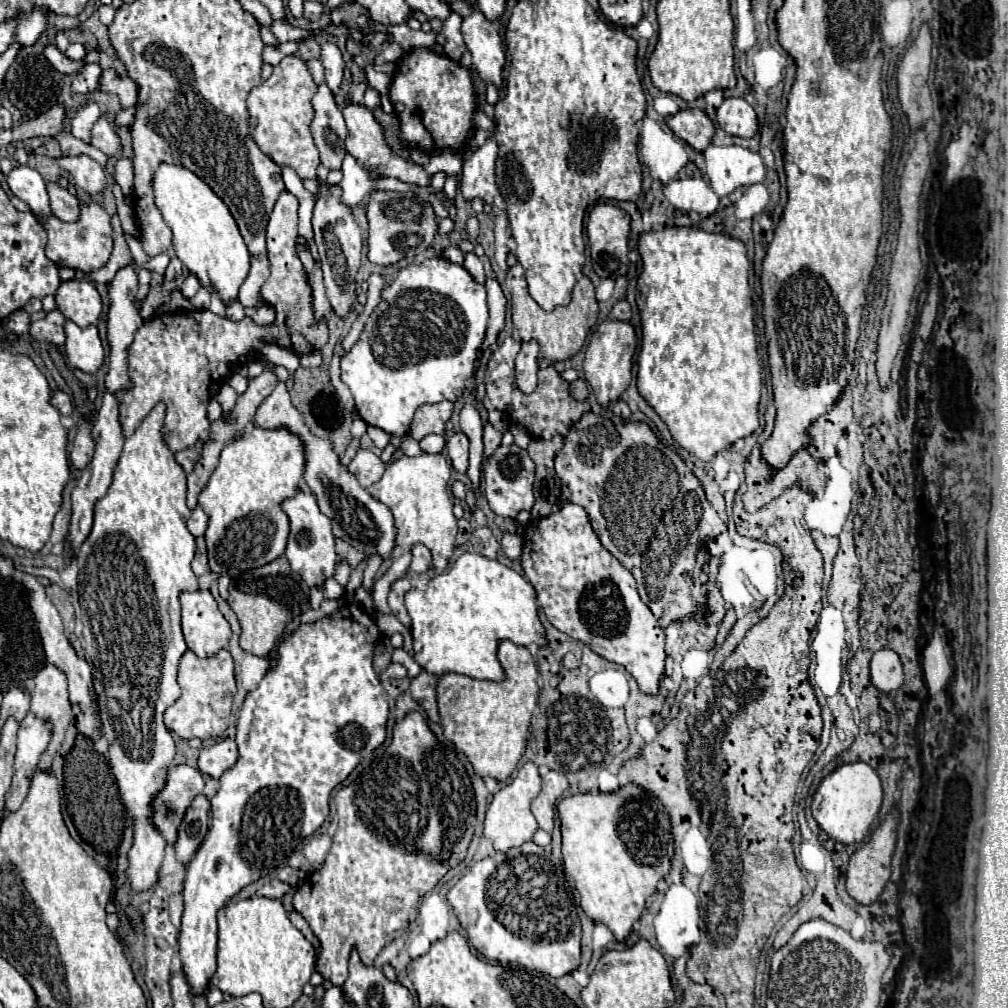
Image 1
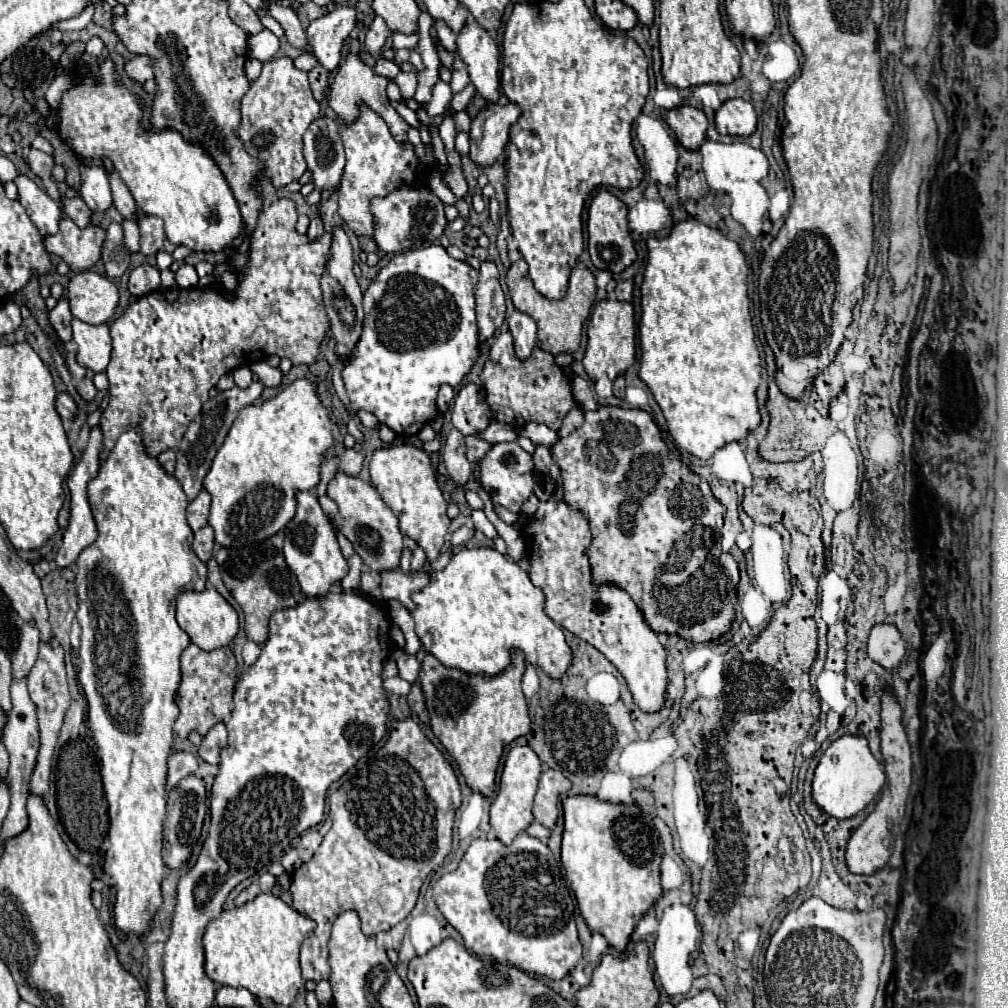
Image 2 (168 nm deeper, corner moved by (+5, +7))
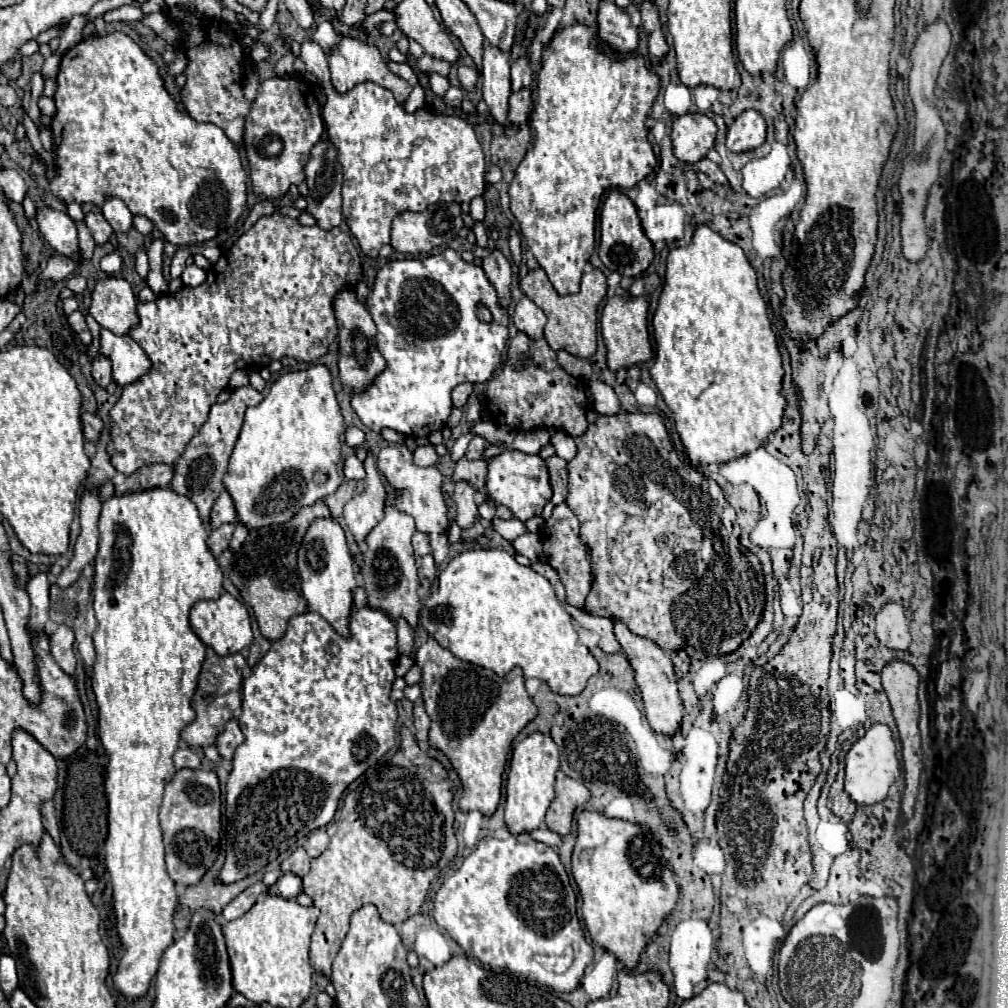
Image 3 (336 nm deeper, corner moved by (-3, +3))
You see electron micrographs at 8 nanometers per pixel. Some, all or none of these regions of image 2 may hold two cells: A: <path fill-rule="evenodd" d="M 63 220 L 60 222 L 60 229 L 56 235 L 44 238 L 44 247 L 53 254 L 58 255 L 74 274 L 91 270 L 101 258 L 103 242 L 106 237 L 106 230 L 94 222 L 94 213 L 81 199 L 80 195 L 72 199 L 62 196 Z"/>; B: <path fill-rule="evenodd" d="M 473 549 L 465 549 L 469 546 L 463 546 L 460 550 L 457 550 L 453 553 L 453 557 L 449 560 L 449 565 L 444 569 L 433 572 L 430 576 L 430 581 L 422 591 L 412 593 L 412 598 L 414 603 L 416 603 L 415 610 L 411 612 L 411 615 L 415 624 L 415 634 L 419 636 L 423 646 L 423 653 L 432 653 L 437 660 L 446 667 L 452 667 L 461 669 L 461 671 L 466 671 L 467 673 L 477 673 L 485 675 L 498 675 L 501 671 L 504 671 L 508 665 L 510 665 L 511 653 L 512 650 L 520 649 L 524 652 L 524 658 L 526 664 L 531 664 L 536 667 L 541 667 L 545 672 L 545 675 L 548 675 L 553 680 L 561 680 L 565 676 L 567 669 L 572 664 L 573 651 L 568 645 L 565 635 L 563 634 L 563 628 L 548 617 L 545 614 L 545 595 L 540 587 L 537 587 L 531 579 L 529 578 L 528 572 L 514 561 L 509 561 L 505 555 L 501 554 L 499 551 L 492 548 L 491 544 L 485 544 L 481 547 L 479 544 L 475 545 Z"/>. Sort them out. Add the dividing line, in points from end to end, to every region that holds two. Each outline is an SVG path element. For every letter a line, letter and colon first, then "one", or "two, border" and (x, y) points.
A: two, border (64, 218), (72, 220), (82, 228), (94, 222)
B: one

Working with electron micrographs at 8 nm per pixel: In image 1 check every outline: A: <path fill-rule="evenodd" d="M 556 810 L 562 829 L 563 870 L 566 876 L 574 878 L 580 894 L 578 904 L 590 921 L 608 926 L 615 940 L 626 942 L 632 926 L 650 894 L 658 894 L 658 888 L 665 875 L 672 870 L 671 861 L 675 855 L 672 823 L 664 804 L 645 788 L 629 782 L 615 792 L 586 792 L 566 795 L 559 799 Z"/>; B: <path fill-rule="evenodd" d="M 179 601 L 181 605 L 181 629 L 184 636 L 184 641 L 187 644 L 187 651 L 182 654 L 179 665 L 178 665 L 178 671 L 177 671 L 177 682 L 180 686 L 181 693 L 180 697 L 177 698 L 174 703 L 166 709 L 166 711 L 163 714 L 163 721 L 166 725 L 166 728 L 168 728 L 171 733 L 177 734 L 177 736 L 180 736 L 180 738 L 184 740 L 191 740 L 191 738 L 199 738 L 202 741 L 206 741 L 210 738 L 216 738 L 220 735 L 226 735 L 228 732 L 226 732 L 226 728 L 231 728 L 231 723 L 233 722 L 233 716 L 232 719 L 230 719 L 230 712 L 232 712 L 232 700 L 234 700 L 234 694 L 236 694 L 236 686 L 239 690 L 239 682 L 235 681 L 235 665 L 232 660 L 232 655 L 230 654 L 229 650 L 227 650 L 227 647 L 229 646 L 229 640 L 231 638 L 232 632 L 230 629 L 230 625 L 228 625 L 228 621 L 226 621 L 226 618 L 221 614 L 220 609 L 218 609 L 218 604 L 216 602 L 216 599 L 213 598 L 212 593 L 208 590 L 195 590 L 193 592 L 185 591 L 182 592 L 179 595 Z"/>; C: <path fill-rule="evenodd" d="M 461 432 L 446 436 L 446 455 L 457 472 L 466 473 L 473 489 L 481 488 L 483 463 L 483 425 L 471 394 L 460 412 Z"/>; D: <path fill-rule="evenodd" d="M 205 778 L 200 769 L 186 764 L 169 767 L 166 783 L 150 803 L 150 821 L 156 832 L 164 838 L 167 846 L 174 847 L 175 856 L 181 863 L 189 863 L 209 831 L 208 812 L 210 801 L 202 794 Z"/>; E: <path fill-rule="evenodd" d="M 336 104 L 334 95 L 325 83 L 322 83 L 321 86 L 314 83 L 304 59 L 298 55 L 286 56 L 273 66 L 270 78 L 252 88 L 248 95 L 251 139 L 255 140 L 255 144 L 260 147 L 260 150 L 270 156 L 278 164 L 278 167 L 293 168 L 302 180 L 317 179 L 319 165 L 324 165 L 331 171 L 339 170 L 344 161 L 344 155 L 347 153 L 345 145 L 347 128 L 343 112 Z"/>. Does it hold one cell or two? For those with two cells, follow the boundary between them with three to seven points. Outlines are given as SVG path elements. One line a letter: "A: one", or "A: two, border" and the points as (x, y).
A: one
B: two, border (226, 649), (218, 649), (212, 655), (202, 658), (190, 649), (187, 650)
C: two, border (460, 432), (467, 437), (468, 441), (468, 465), (466, 472)
D: two, border (202, 795), (199, 794), (189, 804), (177, 829), (177, 837), (173, 843), (174, 846)
E: two, border (318, 86), (310, 101), (313, 115), (309, 123), (309, 130), (321, 164)

